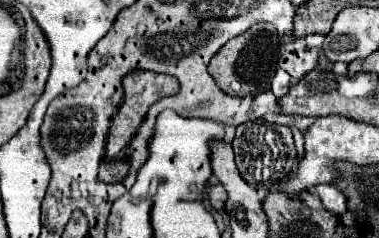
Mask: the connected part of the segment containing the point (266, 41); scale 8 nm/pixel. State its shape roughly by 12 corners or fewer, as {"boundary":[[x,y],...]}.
{"boundary":[[252,24],[218,50],[208,72],[230,96],[270,88],[274,24]]}

